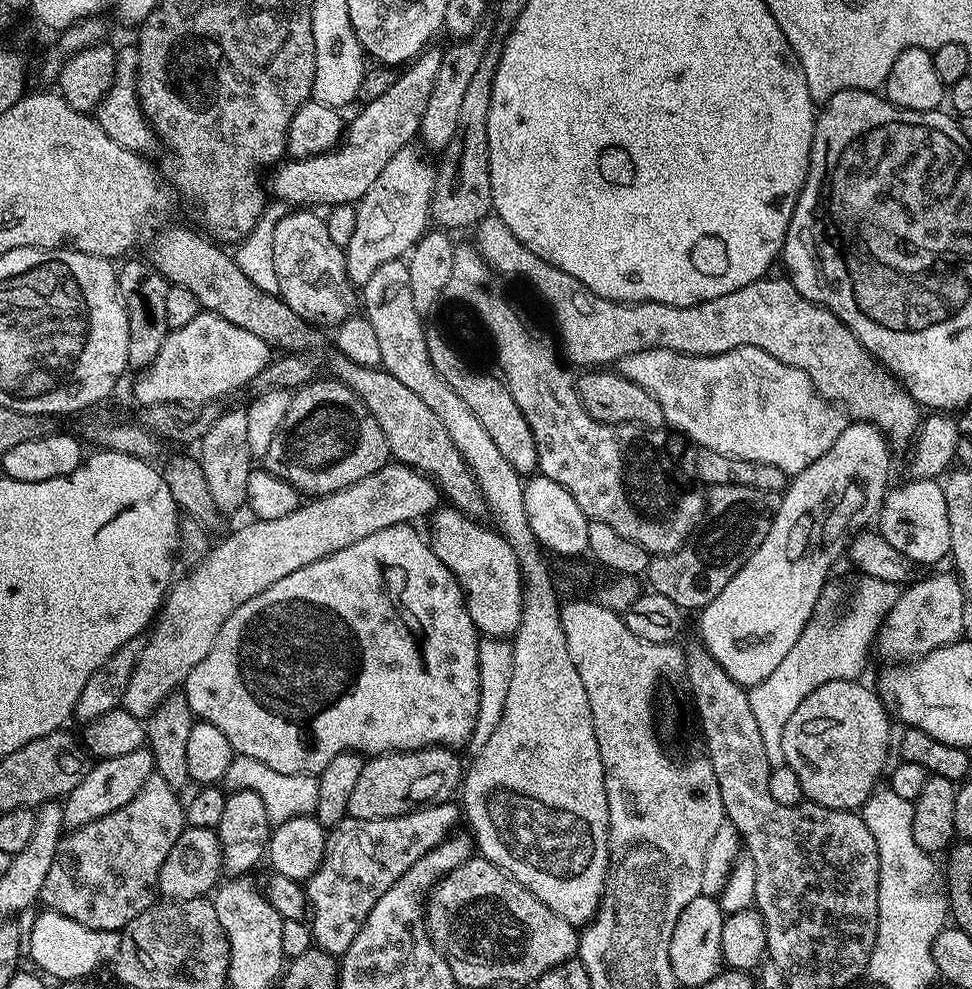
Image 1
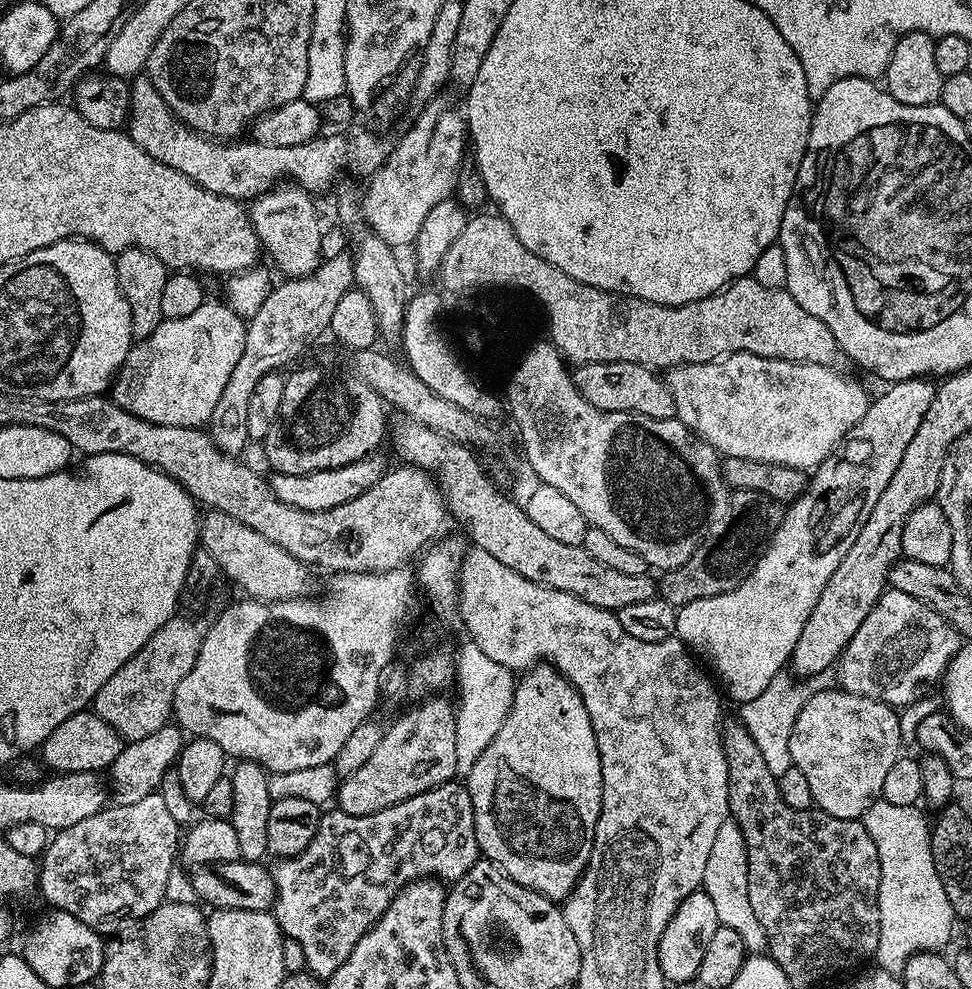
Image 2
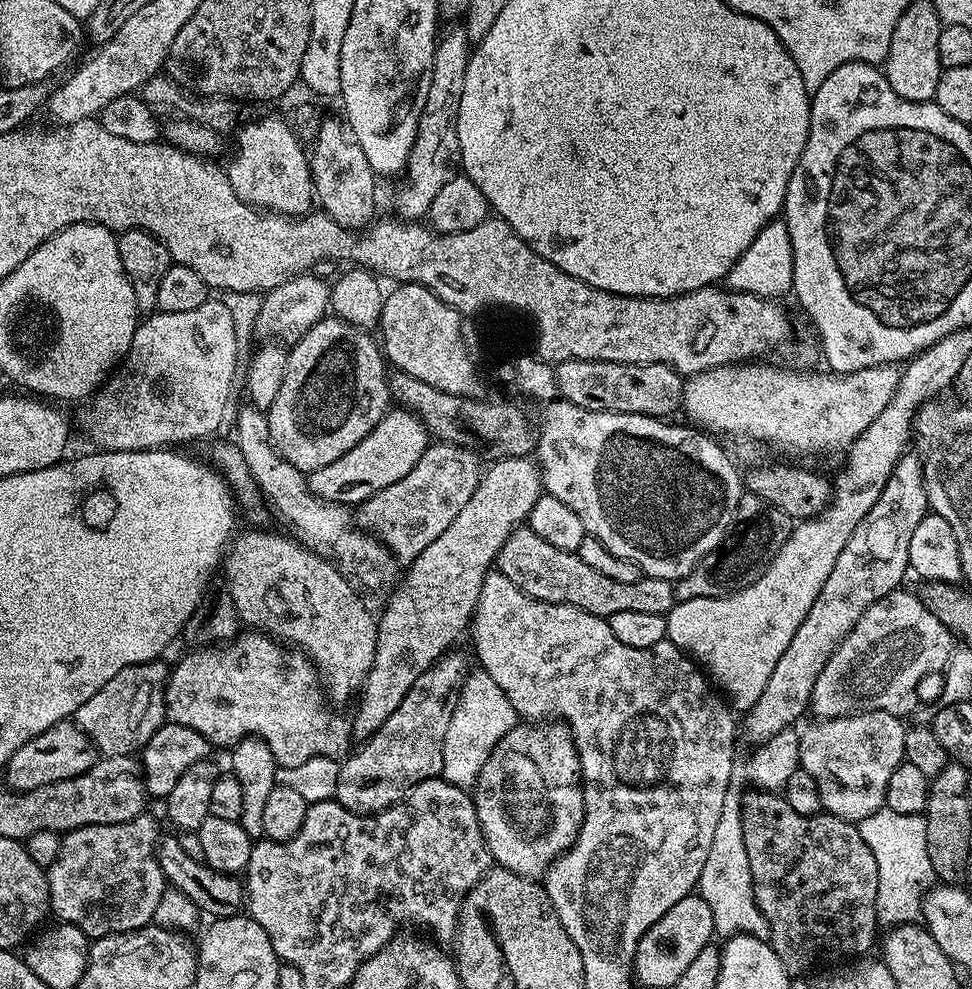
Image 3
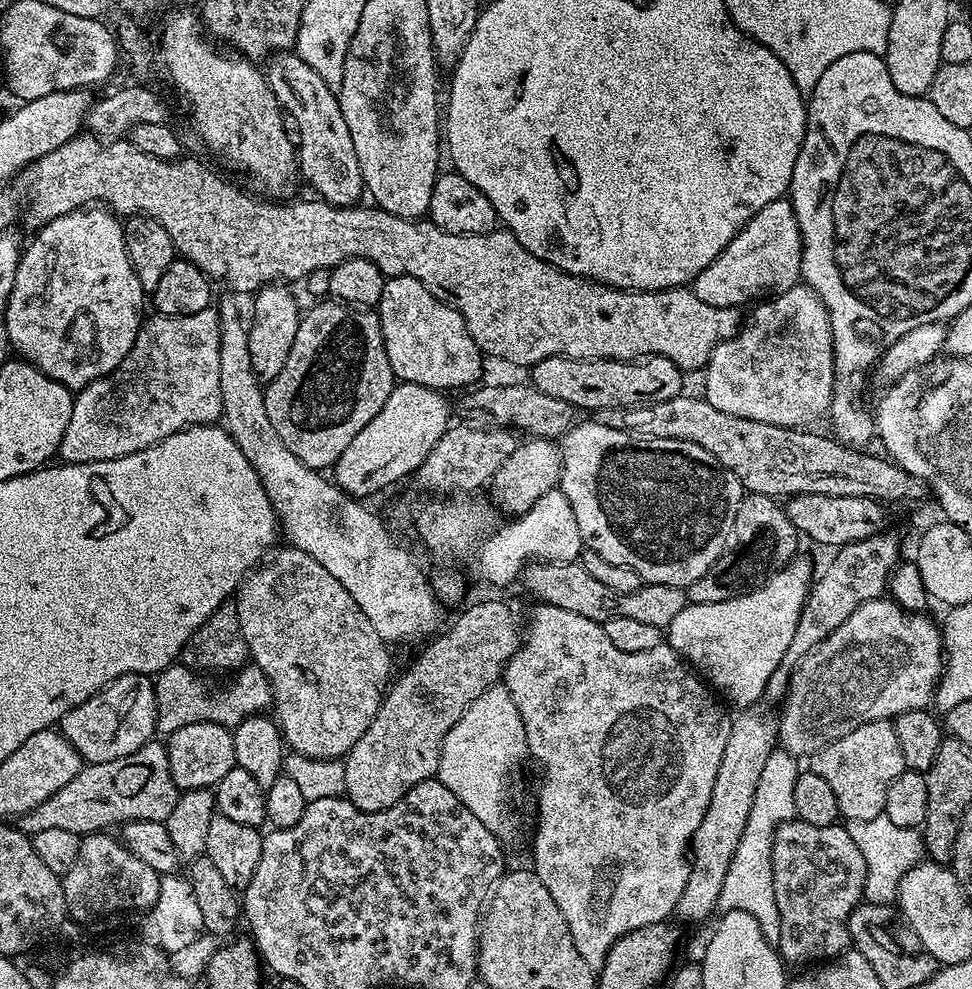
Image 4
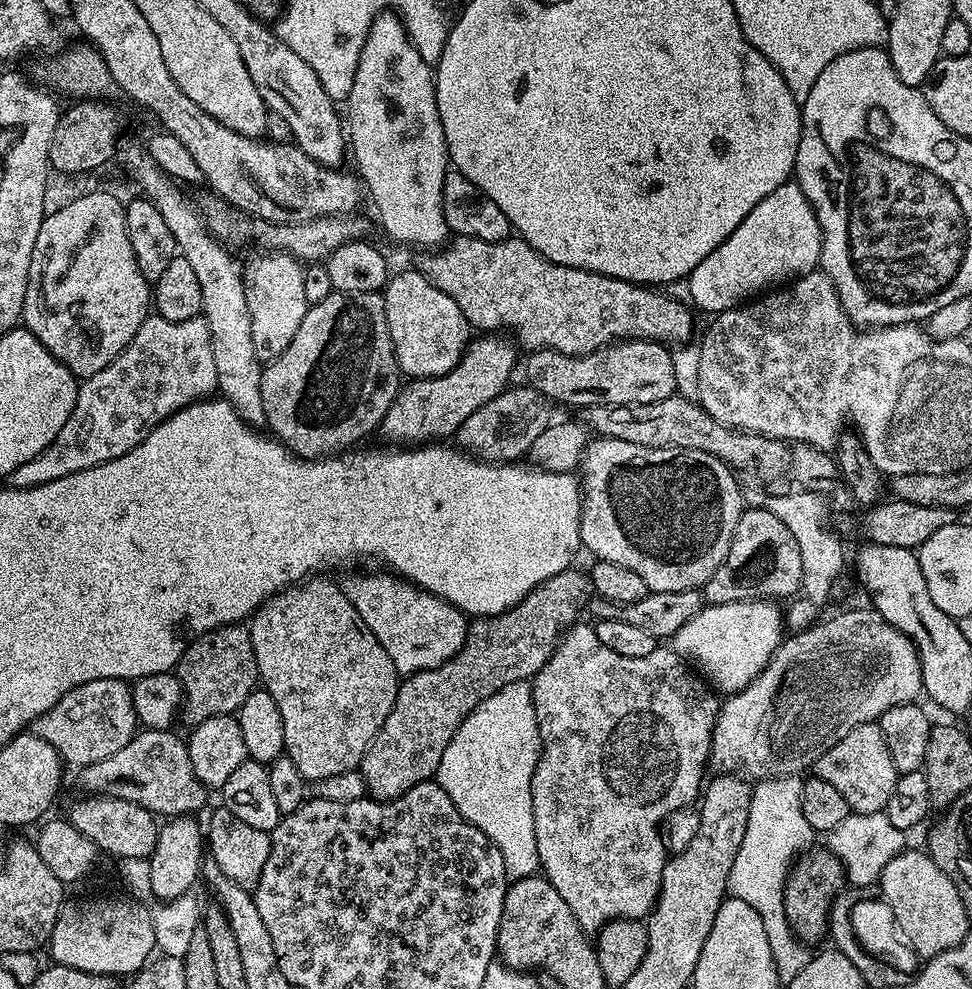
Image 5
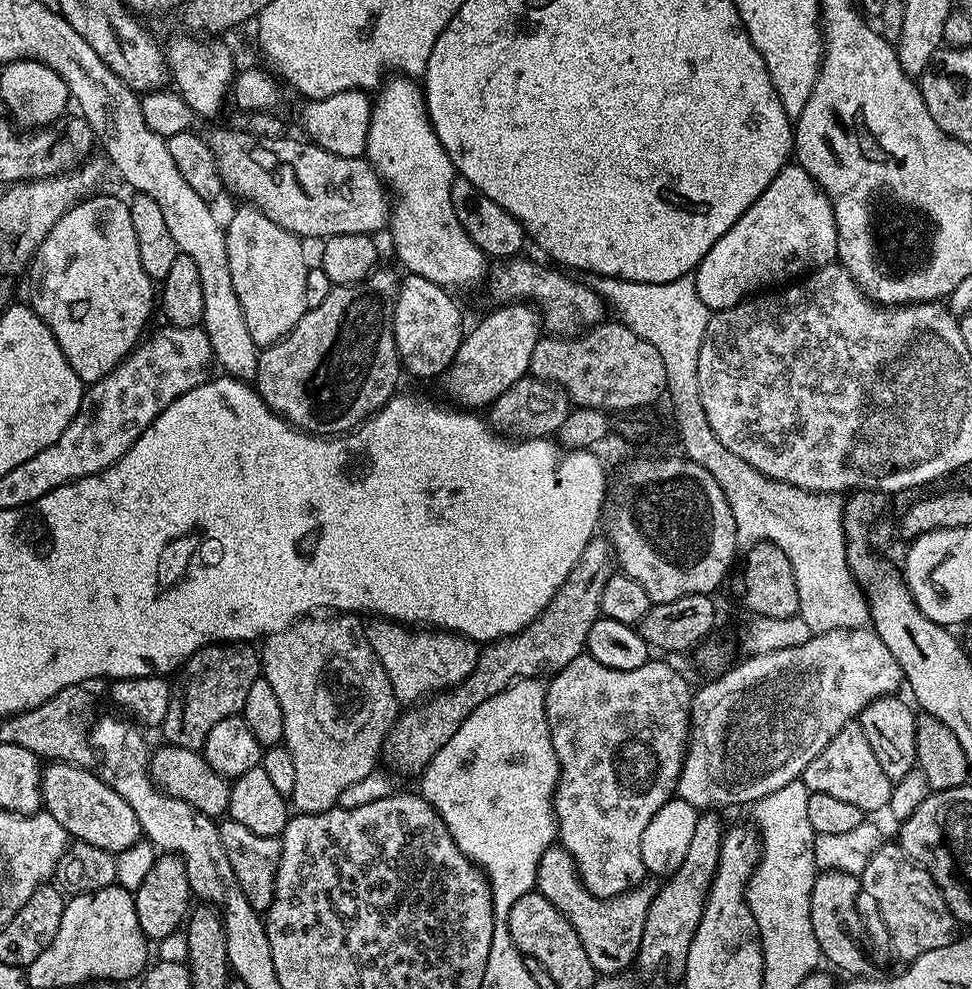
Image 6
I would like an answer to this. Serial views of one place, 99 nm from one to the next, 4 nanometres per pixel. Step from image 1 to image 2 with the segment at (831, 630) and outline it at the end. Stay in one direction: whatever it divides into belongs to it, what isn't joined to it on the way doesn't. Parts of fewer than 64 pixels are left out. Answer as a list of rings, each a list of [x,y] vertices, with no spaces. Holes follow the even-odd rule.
[[[831,671],[821,672],[818,676],[809,676],[806,683],[797,682],[791,675],[781,674],[773,678],[770,686],[766,686],[766,690],[758,694],[758,698],[739,705],[739,723],[744,725],[750,738],[754,738],[754,742],[758,744],[758,750],[762,750],[762,759],[766,762],[770,774],[781,776],[793,767],[790,758],[790,734],[800,713],[800,707],[808,701],[810,693],[829,687],[833,680]],[[795,682],[800,684],[795,684]],[[804,684],[808,684],[808,688]]]

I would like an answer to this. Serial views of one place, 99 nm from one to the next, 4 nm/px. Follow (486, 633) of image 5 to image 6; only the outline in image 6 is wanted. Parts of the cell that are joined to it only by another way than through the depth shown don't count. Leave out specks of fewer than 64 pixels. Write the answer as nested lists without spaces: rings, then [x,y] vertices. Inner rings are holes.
[[[607,535],[593,536],[574,570],[570,570],[568,581],[560,587],[558,594],[554,594],[546,610],[530,622],[530,626],[513,636],[505,636],[503,640],[485,643],[474,670],[462,683],[438,692],[397,715],[396,723],[384,739],[383,759],[388,759],[400,772],[423,772],[430,758],[434,758],[434,754],[450,742],[454,730],[458,730],[458,726],[462,726],[462,722],[466,722],[466,718],[470,718],[473,710],[482,706],[486,698],[494,698],[494,694],[506,690],[515,680],[551,677],[570,666],[574,658],[585,655],[590,626],[601,619],[602,590],[606,590],[606,582],[610,582],[617,568]]]

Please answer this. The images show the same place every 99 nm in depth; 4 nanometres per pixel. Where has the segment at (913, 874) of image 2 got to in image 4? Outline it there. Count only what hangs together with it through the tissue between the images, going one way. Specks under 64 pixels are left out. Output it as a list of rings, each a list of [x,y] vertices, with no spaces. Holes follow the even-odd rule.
[[[885,816],[853,820],[847,825],[847,830],[850,838],[854,838],[858,850],[862,850],[862,858],[866,858],[864,900],[869,904],[891,905],[897,899],[904,875],[914,865],[921,863],[925,855],[921,833],[914,828],[897,826]]]

